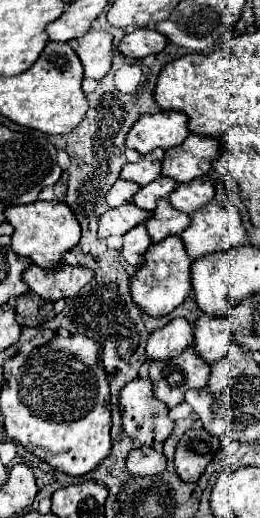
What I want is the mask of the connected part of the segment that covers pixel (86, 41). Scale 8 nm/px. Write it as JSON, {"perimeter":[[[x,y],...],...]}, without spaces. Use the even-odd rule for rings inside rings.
{"perimeter":[[[90,29],[86,35],[72,39],[70,47],[76,51],[84,65],[84,77],[102,79],[112,67],[112,35],[106,31]]]}

